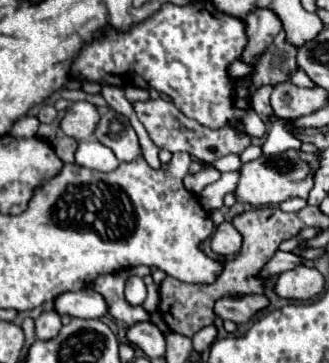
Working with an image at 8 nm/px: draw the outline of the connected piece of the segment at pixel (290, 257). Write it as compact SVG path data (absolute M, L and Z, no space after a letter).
M279 250L279 252L267 262L267 266L263 268L261 276L265 276L265 278L277 276L277 274L281 274L281 272L293 270L293 268L299 266L299 264L305 264L305 260L303 260L301 256L297 256L297 254L293 254L293 252L281 252L281 250Z

